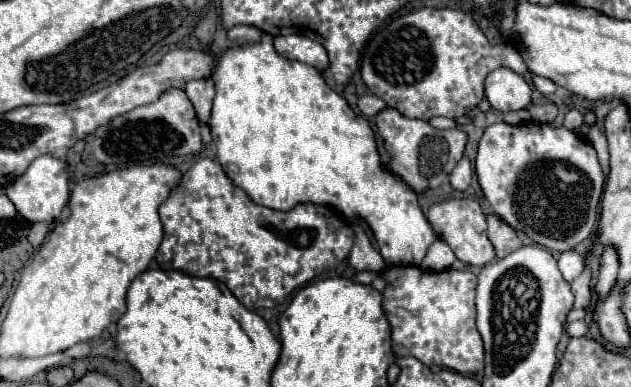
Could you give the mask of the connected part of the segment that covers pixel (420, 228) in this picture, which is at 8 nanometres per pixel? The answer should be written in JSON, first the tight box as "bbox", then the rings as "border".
{"bbox":[209,34,437,266],"border":[[[263,34],[259,44],[227,50],[211,74],[217,94],[209,126],[217,144],[217,158],[227,176],[231,176],[255,204],[271,210],[287,212],[297,204],[309,202],[333,206],[343,212],[349,222],[365,220],[373,230],[383,258],[391,264],[419,266],[437,236],[419,208],[417,194],[399,176],[383,168],[369,120],[357,116],[347,100],[333,92],[313,66],[279,56],[271,40],[269,34]]]}

